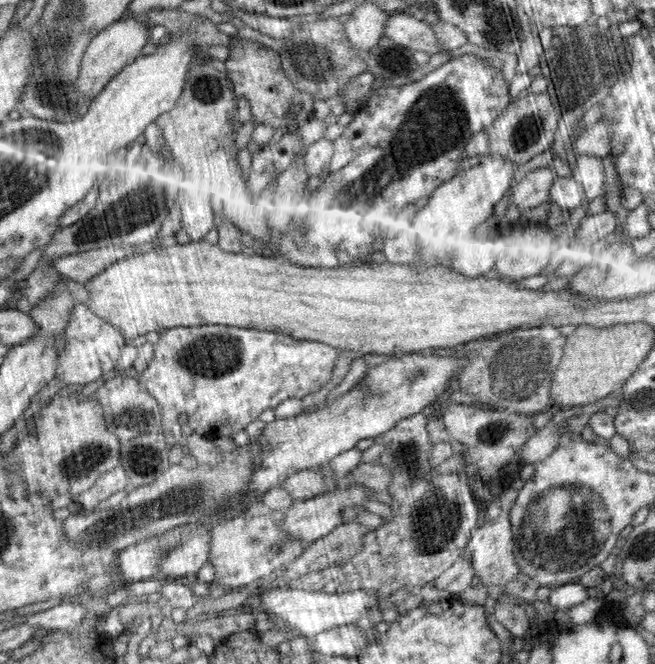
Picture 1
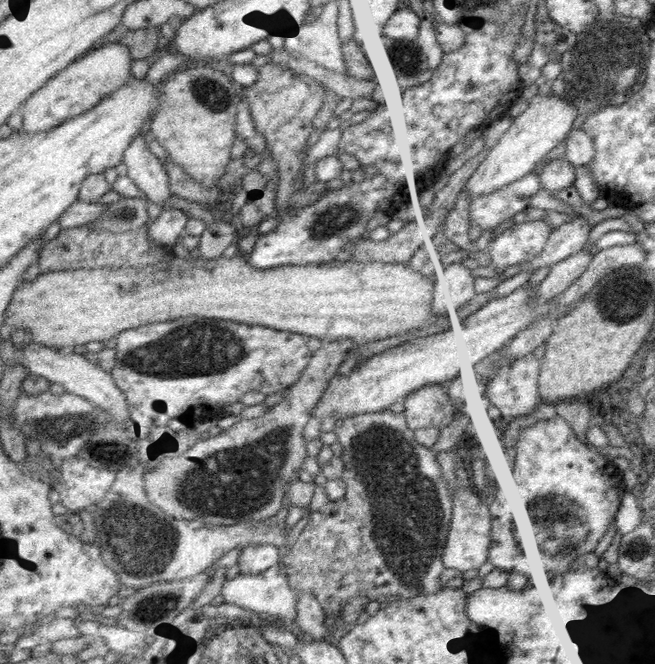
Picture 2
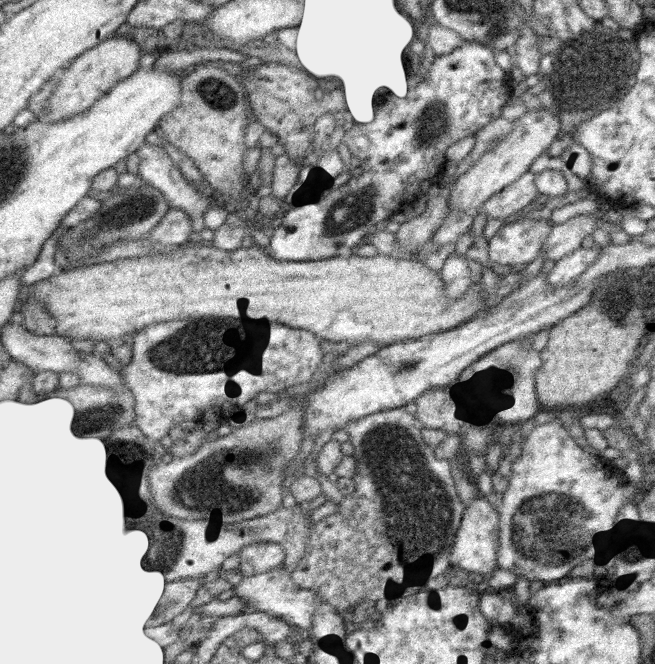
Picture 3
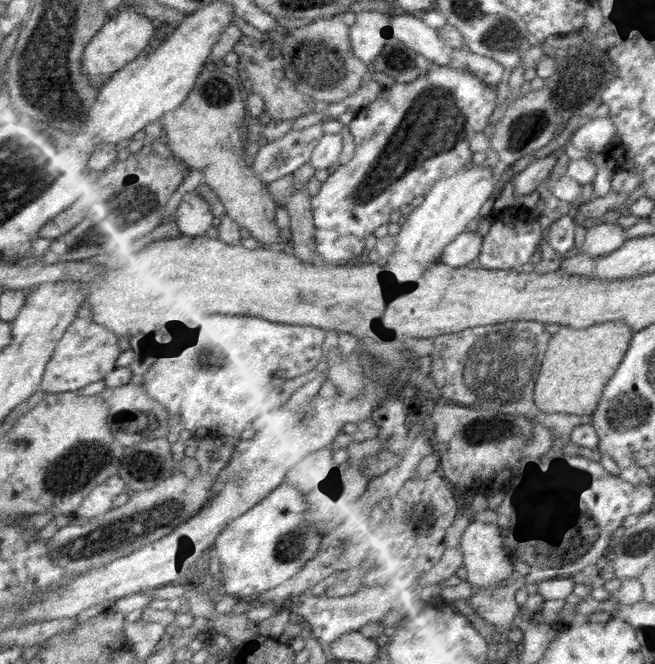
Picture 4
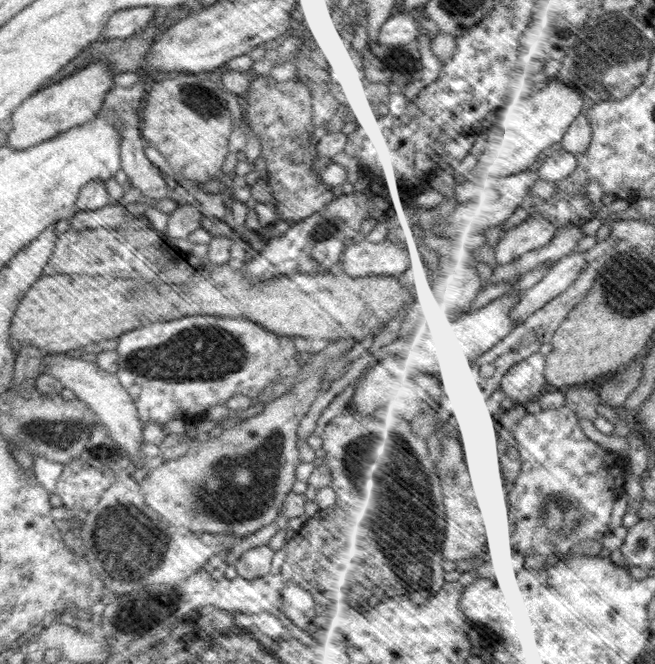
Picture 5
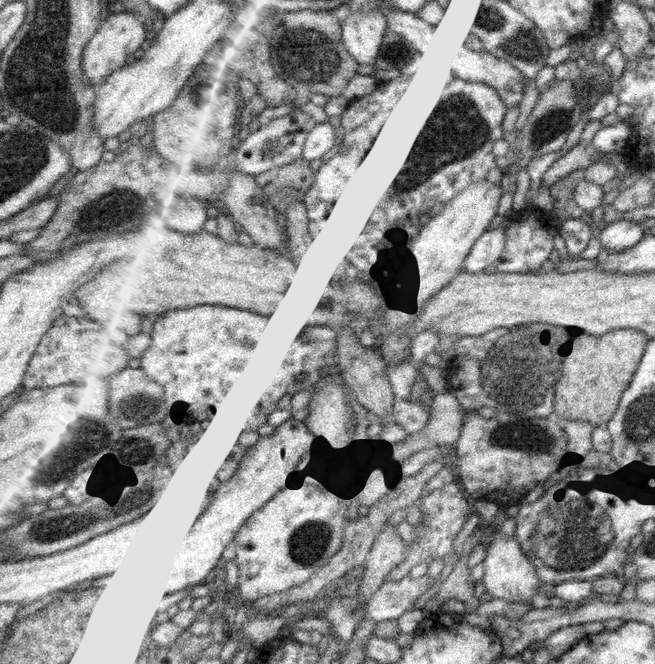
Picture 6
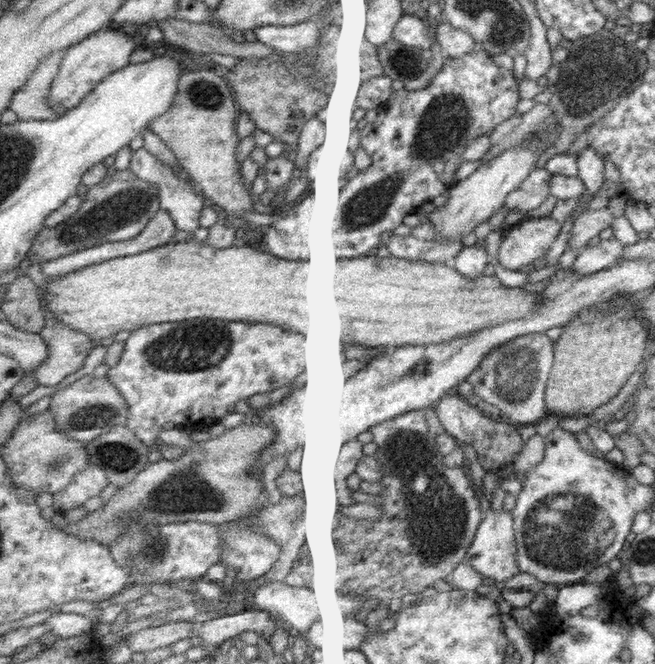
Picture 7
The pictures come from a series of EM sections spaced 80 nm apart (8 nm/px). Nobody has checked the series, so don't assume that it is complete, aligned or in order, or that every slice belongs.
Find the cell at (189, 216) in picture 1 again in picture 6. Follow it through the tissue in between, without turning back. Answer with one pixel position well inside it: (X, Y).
(192, 215)

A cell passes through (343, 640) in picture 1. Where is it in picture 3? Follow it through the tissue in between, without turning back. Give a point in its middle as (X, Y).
(327, 627)

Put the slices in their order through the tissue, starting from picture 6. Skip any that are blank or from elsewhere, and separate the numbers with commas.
6, 4, 1, 7, 3, 2, 5

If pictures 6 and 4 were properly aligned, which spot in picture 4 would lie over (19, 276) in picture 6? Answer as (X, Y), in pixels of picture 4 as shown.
(41, 283)

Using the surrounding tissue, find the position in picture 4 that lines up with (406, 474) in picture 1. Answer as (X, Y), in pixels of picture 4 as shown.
(388, 463)

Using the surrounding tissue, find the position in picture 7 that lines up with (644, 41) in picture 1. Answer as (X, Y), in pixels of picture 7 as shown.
(652, 55)

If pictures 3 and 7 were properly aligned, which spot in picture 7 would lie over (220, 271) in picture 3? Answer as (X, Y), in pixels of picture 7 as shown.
(211, 271)

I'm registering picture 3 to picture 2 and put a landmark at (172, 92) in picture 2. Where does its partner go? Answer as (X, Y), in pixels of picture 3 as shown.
(179, 90)

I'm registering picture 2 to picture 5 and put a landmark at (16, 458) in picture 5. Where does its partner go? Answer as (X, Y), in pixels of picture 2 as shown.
(12, 454)

